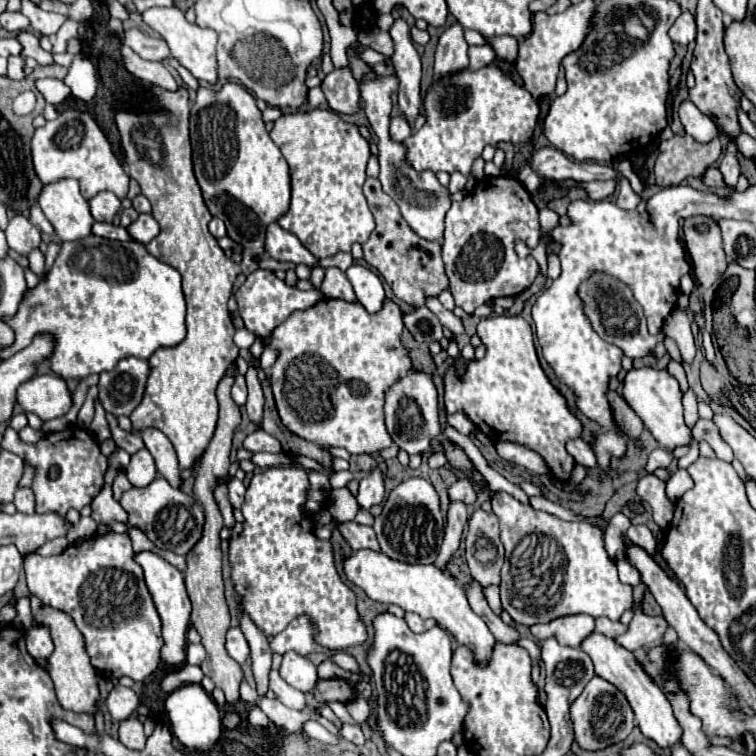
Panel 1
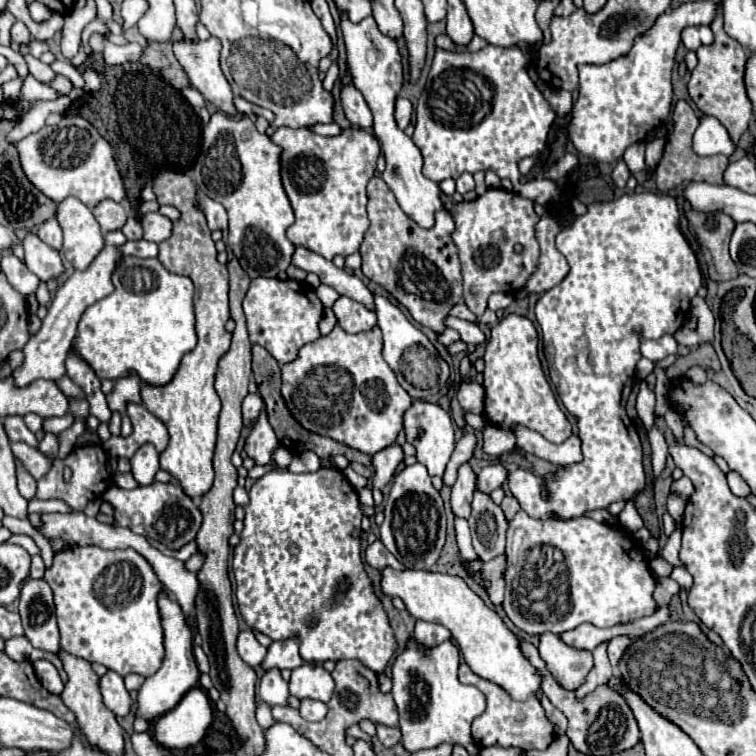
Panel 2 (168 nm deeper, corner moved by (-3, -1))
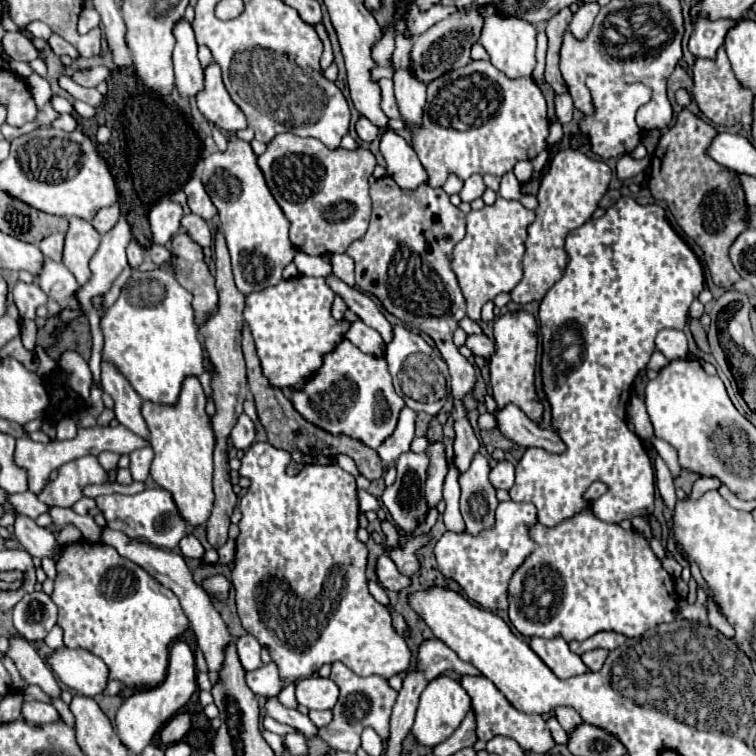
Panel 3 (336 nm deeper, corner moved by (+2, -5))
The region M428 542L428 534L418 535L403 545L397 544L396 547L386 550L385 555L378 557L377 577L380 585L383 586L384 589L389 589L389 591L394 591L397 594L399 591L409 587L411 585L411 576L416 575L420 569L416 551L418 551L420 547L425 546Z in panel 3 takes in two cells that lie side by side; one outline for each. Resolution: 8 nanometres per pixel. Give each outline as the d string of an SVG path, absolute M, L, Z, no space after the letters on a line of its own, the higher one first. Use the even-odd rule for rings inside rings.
M428 534L418 535L403 545L386 550L386 555L394 561L397 570L403 575L410 577L419 572L420 564L416 556L416 551L429 542Z
M386 554L378 557L377 577L384 589L389 589L389 591L394 591L397 594L411 585L410 577L397 570L394 561Z

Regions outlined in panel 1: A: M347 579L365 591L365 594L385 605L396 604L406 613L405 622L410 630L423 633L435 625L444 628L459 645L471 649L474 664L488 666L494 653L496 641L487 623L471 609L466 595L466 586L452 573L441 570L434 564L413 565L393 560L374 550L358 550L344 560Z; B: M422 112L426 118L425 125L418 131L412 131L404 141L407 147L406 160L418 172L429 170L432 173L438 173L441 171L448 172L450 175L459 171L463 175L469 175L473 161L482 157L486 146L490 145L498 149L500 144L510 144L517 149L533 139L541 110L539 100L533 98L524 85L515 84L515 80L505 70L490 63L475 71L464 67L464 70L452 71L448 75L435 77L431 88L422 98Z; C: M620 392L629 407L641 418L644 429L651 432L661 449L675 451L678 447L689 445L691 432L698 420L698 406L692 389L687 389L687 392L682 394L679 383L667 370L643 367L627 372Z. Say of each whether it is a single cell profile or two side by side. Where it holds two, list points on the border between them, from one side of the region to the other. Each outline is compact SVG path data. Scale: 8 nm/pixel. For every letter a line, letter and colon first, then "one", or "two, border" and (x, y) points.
A: two, border (405, 612), (413, 611), (423, 618), (432, 618), (437, 624)
B: one
C: two, border (682, 394), (683, 420), (691, 431)

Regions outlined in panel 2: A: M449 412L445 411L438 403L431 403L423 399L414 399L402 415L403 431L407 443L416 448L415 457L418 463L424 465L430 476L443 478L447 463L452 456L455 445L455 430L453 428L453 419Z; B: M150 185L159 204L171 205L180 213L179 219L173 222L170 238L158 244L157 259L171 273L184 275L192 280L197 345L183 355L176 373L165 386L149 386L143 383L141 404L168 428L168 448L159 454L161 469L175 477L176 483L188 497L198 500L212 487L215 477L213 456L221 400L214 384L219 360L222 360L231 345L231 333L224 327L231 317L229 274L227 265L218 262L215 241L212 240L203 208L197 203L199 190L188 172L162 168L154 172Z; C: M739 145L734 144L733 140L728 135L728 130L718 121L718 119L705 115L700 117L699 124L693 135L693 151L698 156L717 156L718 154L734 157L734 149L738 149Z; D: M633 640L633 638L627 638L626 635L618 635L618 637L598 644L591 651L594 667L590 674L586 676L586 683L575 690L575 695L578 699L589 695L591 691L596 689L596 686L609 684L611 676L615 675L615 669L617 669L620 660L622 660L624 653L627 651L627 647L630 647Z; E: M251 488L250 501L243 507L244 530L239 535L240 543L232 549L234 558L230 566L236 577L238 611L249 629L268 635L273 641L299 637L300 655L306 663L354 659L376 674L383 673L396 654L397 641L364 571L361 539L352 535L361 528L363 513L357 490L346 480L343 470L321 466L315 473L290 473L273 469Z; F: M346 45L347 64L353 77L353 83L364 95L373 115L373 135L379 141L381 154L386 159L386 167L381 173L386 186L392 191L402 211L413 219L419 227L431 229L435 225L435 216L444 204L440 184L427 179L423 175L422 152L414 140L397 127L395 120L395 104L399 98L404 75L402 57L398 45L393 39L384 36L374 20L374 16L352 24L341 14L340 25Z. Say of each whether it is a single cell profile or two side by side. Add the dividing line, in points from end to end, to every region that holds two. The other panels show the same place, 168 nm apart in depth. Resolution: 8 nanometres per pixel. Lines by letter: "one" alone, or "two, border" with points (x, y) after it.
A: one
B: one
C: one
D: two, border (609, 640), (606, 653), (609, 663), (614, 669)
E: one
F: one

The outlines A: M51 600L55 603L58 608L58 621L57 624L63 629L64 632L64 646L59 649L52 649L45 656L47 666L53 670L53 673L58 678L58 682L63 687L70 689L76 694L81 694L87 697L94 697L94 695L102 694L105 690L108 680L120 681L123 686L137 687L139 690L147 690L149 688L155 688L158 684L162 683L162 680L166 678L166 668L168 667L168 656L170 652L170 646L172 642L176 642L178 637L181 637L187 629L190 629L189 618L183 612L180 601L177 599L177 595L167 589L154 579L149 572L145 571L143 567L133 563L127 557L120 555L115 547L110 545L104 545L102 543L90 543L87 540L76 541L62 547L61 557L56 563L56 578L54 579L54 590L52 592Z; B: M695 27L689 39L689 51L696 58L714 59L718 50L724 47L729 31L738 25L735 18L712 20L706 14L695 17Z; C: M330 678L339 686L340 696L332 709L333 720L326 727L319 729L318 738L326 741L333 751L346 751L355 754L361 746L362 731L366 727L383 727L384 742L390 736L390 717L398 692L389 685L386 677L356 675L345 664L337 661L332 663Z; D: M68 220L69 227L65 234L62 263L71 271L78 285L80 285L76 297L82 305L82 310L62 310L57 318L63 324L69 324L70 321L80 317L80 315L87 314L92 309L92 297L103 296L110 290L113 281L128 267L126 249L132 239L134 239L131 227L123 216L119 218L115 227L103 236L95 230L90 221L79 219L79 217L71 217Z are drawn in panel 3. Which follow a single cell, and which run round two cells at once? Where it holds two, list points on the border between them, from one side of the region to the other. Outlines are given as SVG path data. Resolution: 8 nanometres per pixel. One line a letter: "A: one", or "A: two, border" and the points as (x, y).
A: two, border (64, 646), (78, 646), (90, 650), (106, 667), (108, 679)
B: one
C: one
D: two, border (102, 236), (98, 247), (89, 261), (90, 278), (80, 286)

